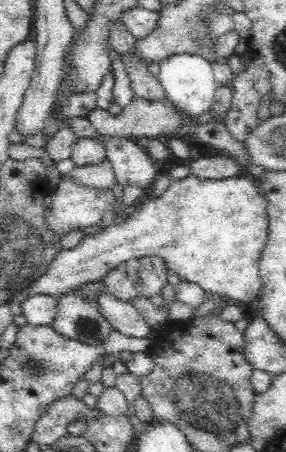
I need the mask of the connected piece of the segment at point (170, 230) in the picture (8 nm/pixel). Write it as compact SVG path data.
M188 176L183 179L174 180L166 191L164 191L161 196L147 200L145 203L139 203L136 205L135 211L132 211L129 219L121 225L112 224L109 227L103 229L99 234L94 235L93 237L84 237L80 244L74 247L73 249L62 249L56 256L55 260L52 261L50 268L46 271L45 275L42 275L28 290L24 290L18 298L20 301L23 301L28 294L47 294L52 296L55 299L58 299L65 291L70 290L70 288L76 288L76 286L82 286L84 282L92 282L92 280L97 279L106 279L109 273L118 266L123 266L125 262L128 262L132 259L139 259L144 257L159 256L165 260L167 267L170 271L177 274L180 277L181 282L186 282L188 284L196 284L198 287L202 288L204 292L210 292L213 296L220 296L228 301L228 303L234 303L236 305L248 304L252 302L256 296L260 296L263 290L263 282L261 281L259 275L259 262L260 254L264 250L268 241L268 217L267 217L267 202L256 189L253 181L250 181L243 177L232 177L232 178L223 178L223 179L210 179L204 180L196 178L194 176Z

